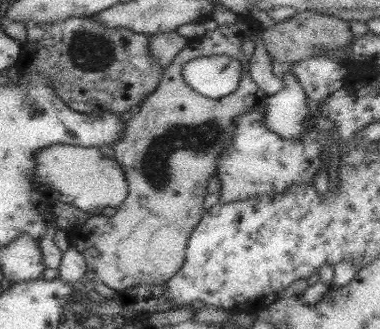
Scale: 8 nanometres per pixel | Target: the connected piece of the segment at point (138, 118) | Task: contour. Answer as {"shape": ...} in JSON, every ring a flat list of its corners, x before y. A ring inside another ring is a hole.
{"shape":[[242,16,239,17,237,22,233,25,219,25,213,31,206,31,206,33,197,38,192,38,189,41,189,44,180,50,177,53,177,56,173,59,173,62,163,70,162,78,158,87,154,90,153,93,149,97,146,97,146,100,141,102,141,104,132,111,128,117,125,119,125,132,122,138,118,140,118,142,114,142,113,149,115,151,115,158,117,162,121,165,123,172,125,174,125,178,128,184,128,195,127,198,123,201,121,207,118,207,115,214,113,216,102,216,102,215,92,215,89,217,83,224,78,224,75,228,71,228,67,230,67,238,69,238,70,246,73,248,77,248,77,251,83,256,86,264,88,265,88,272,85,273,85,277,81,280,81,284,85,288,91,289,93,287,93,280,95,282,99,282,99,284,104,284,107,292,119,292,123,289,128,289,129,287,133,287,137,283,141,284,155,284,155,285,165,285,168,281,181,270,181,266,183,266,183,262,185,262,186,256,186,248,189,244,190,235,192,230,197,226,197,223,202,219,202,216,205,213,203,208,203,201,205,200,205,196,207,196,207,180,211,178,216,172,216,162,218,156,221,153,224,153,224,150,229,146,229,142,232,139,233,129,234,129,234,118,239,116,241,113,251,112,253,109,265,109,266,108,266,98,267,94,262,89,259,89,255,84,255,81,251,79,251,75,248,69,248,62,251,60,251,56,253,56,253,52,255,48,257,48,258,44,262,44,262,37,255,37,252,35,255,30,264,29,264,26,259,23,255,18,251,16],[214,54,215,56,221,56,222,54,225,56,232,56,235,60,238,60,243,66,242,77,240,80,240,85,237,87,237,90,234,90,232,93,229,93,227,96,222,96,221,98,212,99,198,92,195,92,193,88,191,88,183,78,182,70,183,65,194,58,199,58,200,56,211,56]]}

